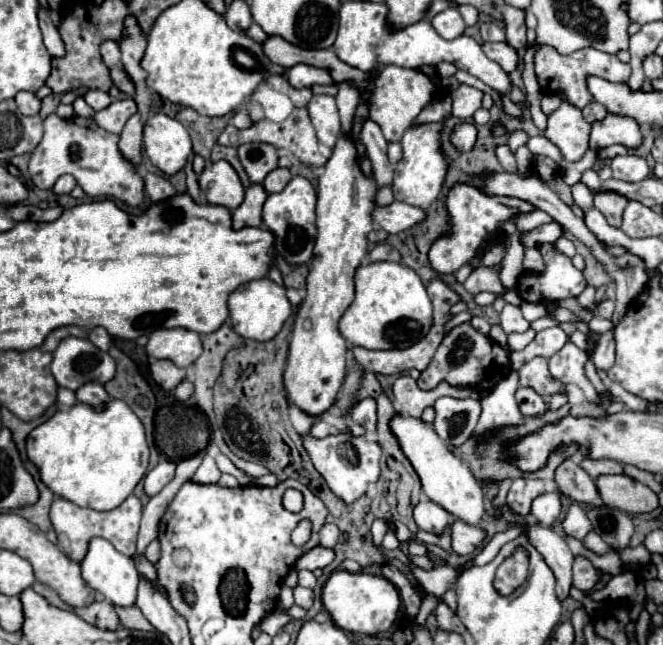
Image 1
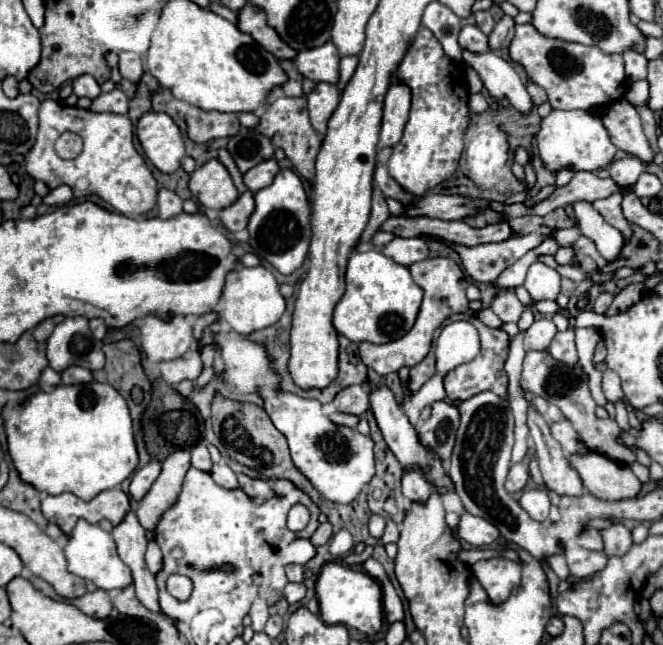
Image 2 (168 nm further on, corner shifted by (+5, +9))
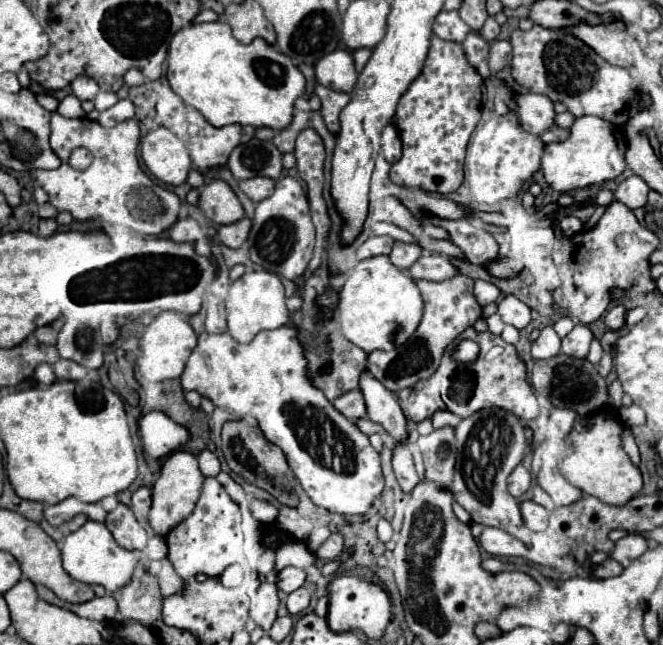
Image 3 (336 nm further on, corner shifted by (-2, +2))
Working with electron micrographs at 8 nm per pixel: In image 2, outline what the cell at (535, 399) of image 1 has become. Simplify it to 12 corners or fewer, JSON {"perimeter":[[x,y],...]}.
{"perimeter":[[528,408],[528,428],[544,484],[580,496],[580,476],[546,420]]}

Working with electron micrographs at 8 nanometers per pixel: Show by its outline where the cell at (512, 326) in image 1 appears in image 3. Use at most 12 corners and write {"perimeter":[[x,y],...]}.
{"perimeter":[[513,295],[499,299],[503,323],[527,327],[531,309]]}

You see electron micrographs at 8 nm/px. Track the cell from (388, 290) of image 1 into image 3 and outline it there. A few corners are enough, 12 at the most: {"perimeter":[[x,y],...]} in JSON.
{"perimeter":[[387,255],[341,287],[339,327],[367,353],[415,333],[423,301]]}

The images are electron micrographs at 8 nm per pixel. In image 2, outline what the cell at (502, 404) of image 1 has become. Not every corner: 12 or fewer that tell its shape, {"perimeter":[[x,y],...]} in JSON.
{"perimeter":[[482,392],[462,418],[448,476],[466,512],[536,560],[562,552],[504,488],[510,404]]}

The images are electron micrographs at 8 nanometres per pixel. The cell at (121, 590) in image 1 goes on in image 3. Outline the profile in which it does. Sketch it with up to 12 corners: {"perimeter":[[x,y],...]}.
{"perimeter":[[87,521],[61,545],[73,579],[123,589],[141,553]]}

